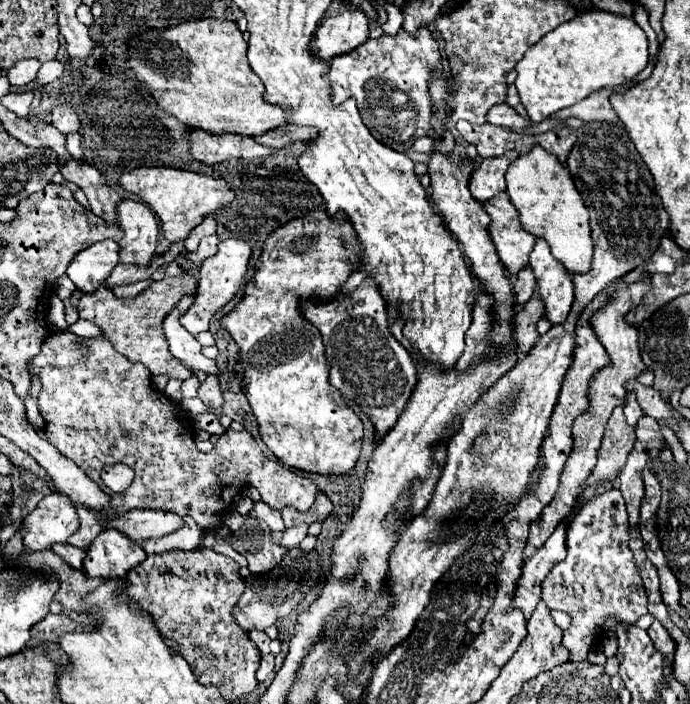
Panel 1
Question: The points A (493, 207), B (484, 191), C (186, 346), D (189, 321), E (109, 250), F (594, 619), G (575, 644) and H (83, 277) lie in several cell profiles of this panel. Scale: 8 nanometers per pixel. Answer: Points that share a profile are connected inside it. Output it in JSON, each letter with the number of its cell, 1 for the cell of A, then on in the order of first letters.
{"A":1,"B":2,"C":3,"D":4,"E":5,"F":6,"G":6,"H":5}

